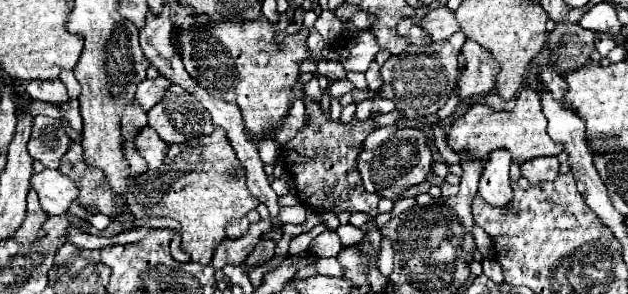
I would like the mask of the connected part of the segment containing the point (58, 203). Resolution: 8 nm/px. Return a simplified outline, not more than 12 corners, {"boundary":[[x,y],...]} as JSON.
{"boundary":[[54,169],[34,173],[30,187],[42,209],[64,215],[78,195],[76,183]]}

